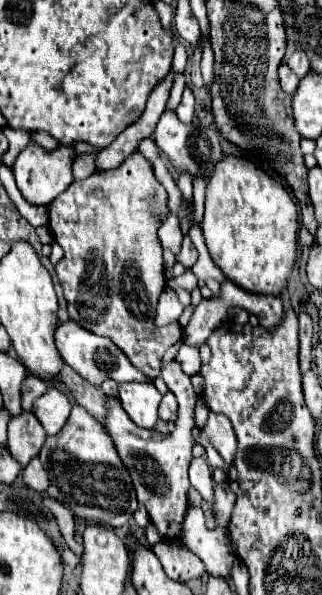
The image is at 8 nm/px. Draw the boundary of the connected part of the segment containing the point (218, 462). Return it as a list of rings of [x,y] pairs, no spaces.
[[[200,441],[202,445],[204,445],[204,449],[206,449],[206,457],[208,457],[208,463],[216,469],[216,467],[220,467],[224,473],[228,473],[228,469],[230,469],[230,465],[218,455],[218,451],[216,449],[212,449],[212,445],[208,443],[208,441]]]

